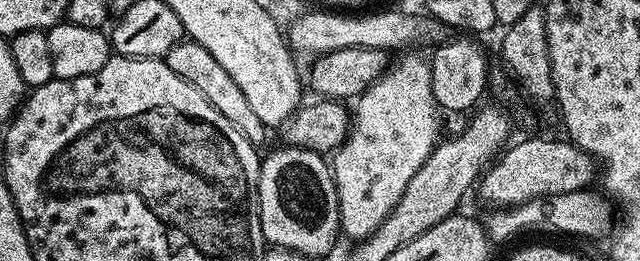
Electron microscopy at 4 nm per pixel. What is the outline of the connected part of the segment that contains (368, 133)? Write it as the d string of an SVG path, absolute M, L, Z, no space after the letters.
M407 51L400 56L403 57L400 61L392 60L385 72L354 98L351 131L340 149L335 150L333 160L330 162L339 200L339 228L344 238L352 237L352 242L362 241L383 225L384 219L391 214L393 207L397 207L401 195L405 195L409 179L413 179L413 175L421 171L425 159L429 159L429 155L441 140L439 134L441 110L433 95L431 62L419 53L422 52Z

